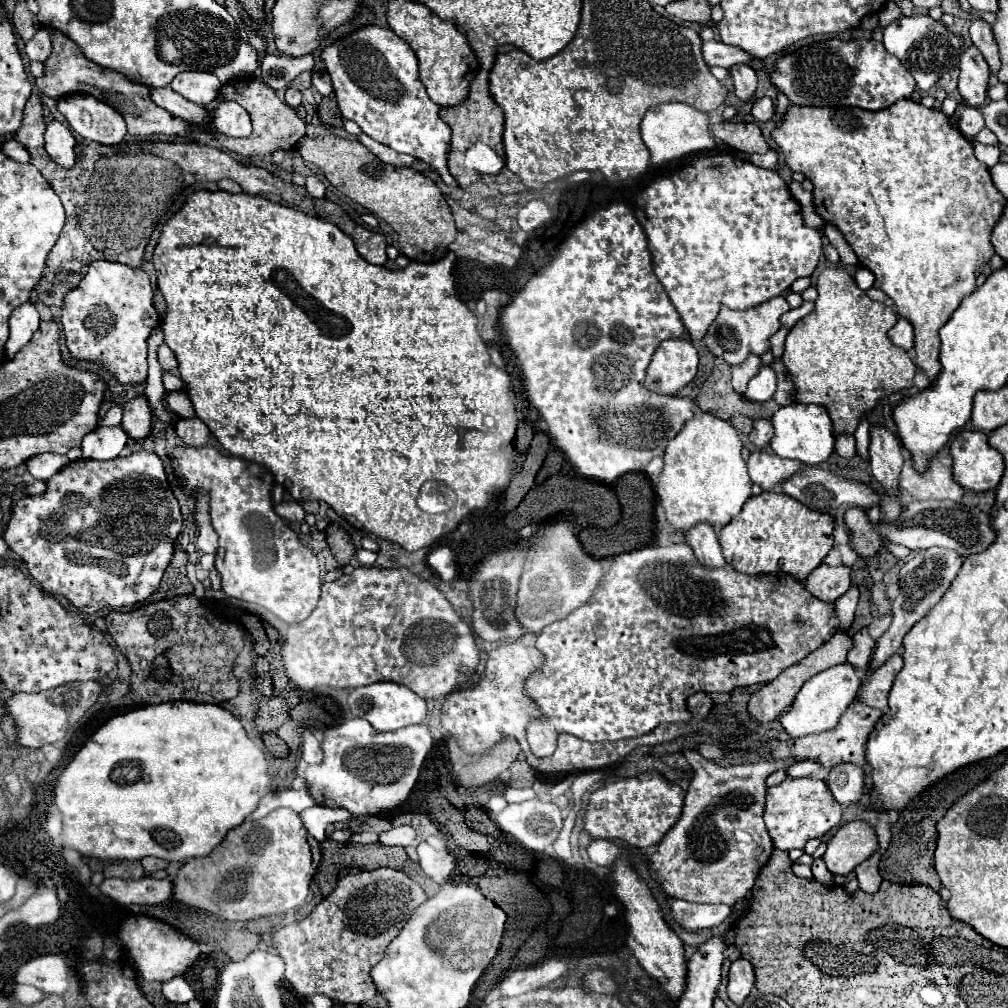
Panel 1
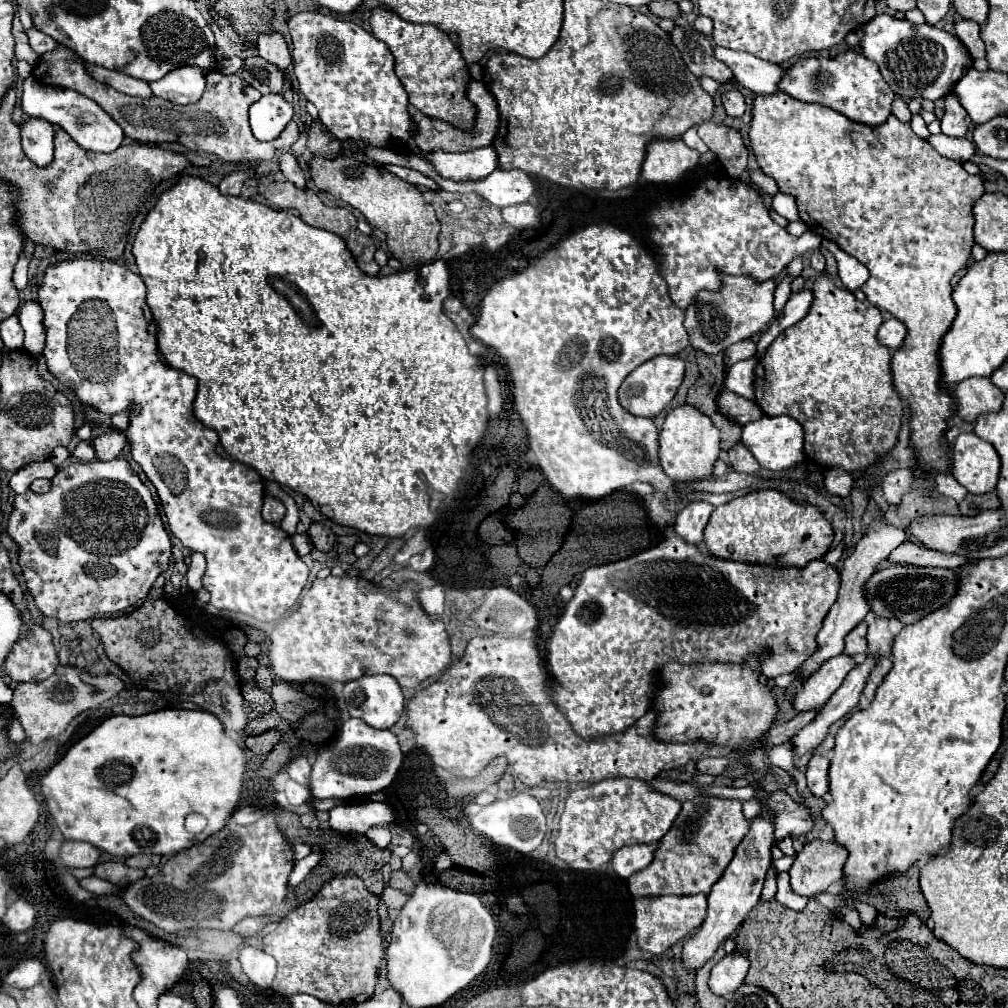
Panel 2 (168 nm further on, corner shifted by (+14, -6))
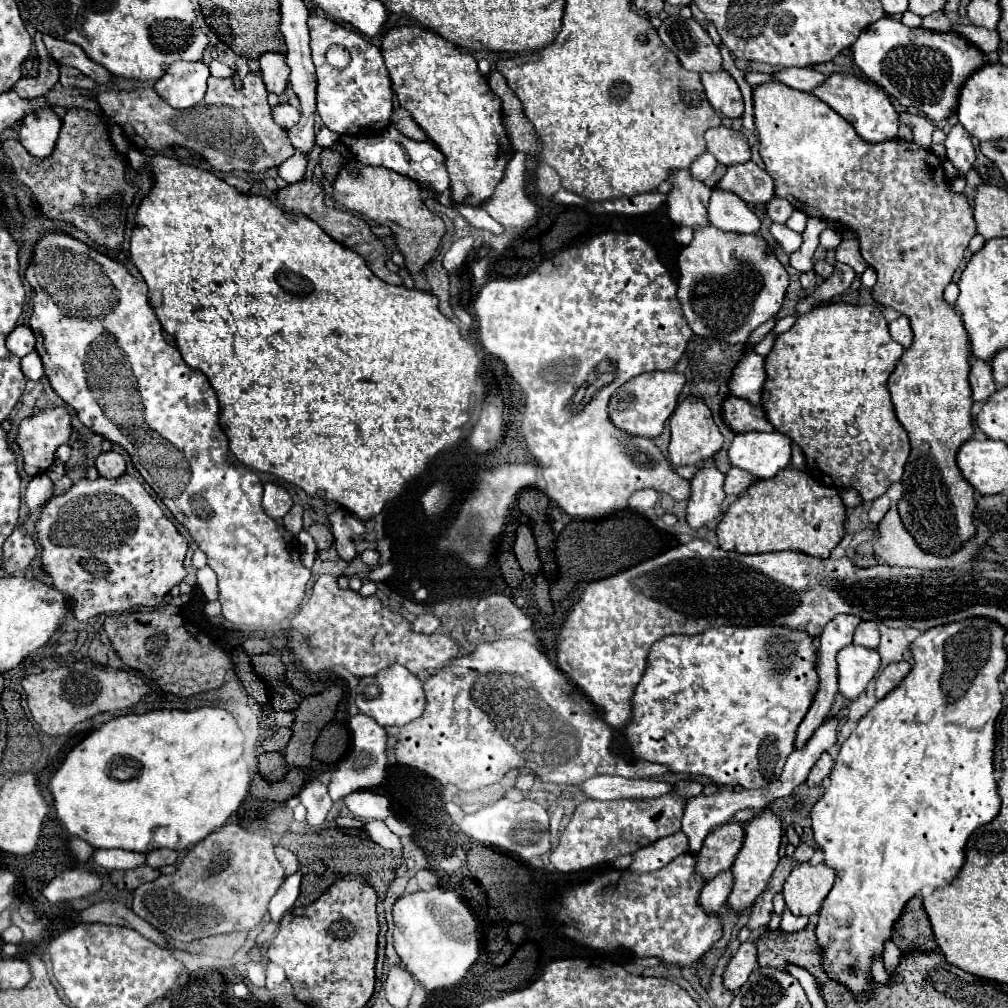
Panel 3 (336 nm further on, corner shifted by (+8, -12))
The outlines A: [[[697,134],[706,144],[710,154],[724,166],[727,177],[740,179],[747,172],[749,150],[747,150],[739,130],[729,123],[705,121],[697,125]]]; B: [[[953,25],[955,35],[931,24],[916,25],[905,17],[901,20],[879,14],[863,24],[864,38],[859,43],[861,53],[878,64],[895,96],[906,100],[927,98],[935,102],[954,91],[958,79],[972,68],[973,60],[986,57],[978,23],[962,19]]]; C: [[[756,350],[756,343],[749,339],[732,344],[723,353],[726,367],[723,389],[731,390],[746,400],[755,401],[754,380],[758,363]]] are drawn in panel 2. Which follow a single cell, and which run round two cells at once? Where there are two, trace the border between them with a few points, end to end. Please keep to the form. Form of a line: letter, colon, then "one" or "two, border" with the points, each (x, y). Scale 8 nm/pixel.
A: one
B: two, border (955, 34), (965, 47), (966, 52), (973, 59)
C: two, border (754, 357), (741, 359), (726, 368)

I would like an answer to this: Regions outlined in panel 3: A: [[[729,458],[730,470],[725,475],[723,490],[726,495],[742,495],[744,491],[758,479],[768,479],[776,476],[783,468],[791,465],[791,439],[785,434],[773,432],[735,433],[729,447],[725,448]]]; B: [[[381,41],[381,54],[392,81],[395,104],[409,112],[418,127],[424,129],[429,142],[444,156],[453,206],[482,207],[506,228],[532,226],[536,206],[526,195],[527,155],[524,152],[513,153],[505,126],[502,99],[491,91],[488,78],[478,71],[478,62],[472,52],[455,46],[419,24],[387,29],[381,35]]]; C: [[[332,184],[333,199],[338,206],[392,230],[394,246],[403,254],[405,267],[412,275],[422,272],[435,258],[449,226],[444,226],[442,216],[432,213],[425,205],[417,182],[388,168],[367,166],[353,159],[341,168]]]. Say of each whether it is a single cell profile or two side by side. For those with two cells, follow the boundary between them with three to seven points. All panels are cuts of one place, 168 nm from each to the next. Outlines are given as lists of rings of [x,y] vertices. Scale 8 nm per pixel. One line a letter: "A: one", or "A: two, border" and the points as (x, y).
A: two, border (731, 467), (738, 467), (759, 478)
B: two, border (513, 153), (504, 168), (503, 177), (495, 186), (491, 197), (481, 206)
C: one

